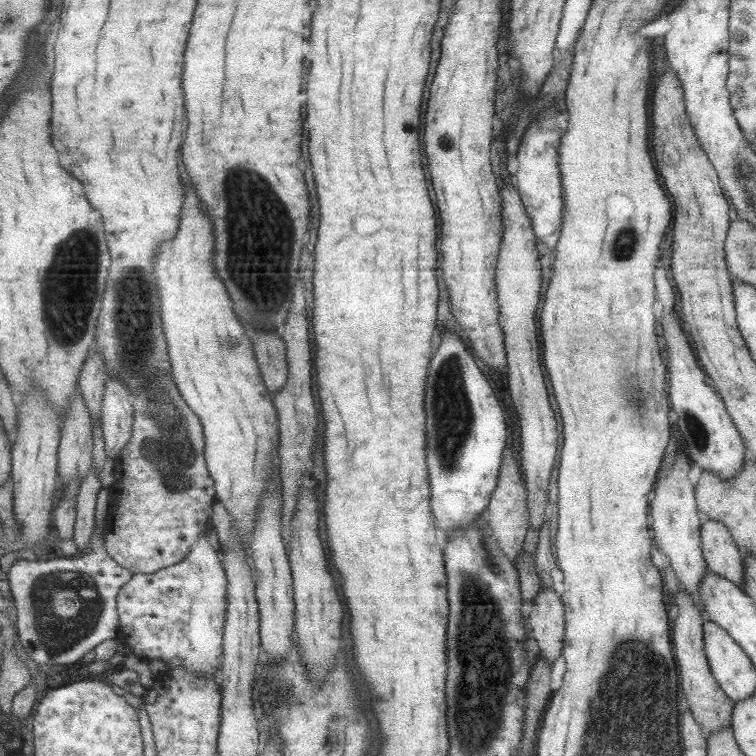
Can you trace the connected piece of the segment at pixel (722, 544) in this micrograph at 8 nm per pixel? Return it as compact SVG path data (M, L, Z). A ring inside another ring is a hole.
M703 517L700 526L702 553L709 570L722 576L722 579L744 585L744 561L730 530L718 520Z

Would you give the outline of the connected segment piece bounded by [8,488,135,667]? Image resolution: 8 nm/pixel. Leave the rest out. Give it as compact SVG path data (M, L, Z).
M104 488L98 496L98 522L92 535L90 552L63 556L44 563L20 559L8 577L19 608L20 637L28 653L40 664L76 664L100 644L122 638L119 596L134 578L135 572L122 566L107 548L106 533L100 528L108 518L112 489Z

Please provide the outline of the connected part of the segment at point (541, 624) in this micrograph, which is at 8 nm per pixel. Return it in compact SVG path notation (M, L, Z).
M542 586L538 596L532 598L527 608L532 612L527 618L528 627L532 630L531 636L538 643L539 656L550 662L550 666L562 654L562 644L566 644L564 607L560 594L554 588Z

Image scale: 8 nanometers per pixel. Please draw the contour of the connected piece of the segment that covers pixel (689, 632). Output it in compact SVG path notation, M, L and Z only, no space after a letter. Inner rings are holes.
M678 585L678 592L674 592L672 602L674 602L674 606L678 607L678 616L673 623L674 636L672 636L672 644L674 644L673 653L677 662L677 670L680 672L680 688L686 694L690 712L694 714L696 722L702 726L704 738L708 738L710 734L714 734L722 728L731 728L734 701L726 696L726 693L716 682L708 657L706 657L703 639L705 614L701 606L698 606L694 602L694 598L680 585Z

